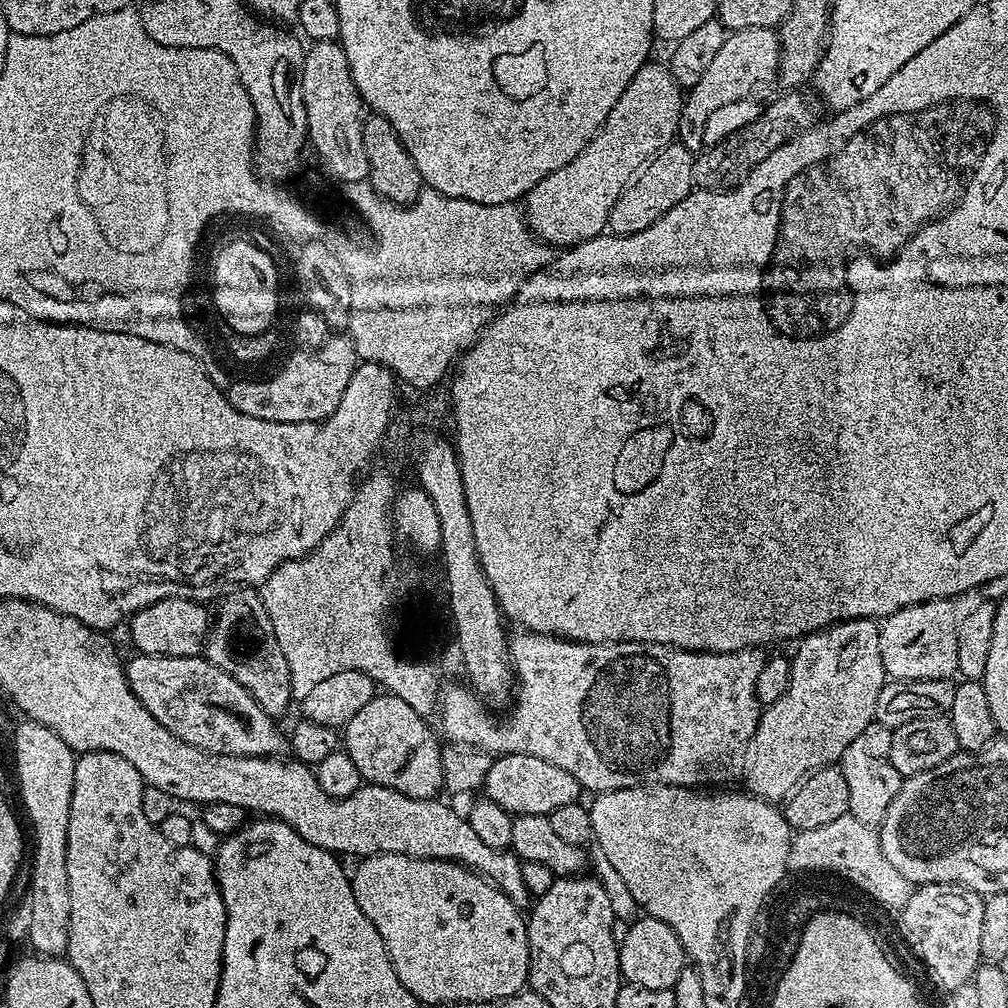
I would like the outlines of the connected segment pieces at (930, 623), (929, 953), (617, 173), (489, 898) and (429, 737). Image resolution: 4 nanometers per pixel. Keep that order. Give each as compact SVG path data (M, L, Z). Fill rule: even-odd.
M951 599L927 600L906 606L879 621L878 650L882 650L885 677L892 680L947 680L957 675L958 666L958 611Z
M921 884L904 907L899 909L900 932L908 948L928 967L932 980L944 990L951 990L969 983L982 963L982 922L985 897L976 888L963 888L960 884Z
M645 62L636 71L626 90L622 90L622 98L614 102L614 110L610 110L606 122L590 143L569 164L554 170L554 174L542 178L542 182L538 182L538 186L531 188L527 196L523 197L524 220L537 240L544 241L556 250L567 250L574 244L581 244L583 240L601 235L608 223L610 210L614 202L618 202L624 189L661 148L667 148L673 143L674 137L680 131L680 115L684 109L686 96L667 66L663 63L652 63Z
M382 852L379 856L365 856L357 864L360 865L357 866L356 873L353 871L350 876L354 898L358 902L362 914L366 914L366 918L370 918L374 930L378 930L402 986L406 986L406 990L410 990L410 994L417 996L421 1005L476 1004L476 1006L483 1006L488 1000L505 1000L525 991L528 982L528 959L530 958L526 916L518 905L501 888L497 888L491 880L481 876L479 872L473 872L471 868L466 868L451 860L422 860L402 854Z
M377 694L370 702L366 702L366 706L362 706L362 710L358 710L358 714L354 714L354 716L350 718L348 724L345 724L342 729L343 751L348 753L348 756L354 762L354 766L357 770L359 770L361 781L370 784L381 784L390 790L398 790L398 794L406 794L410 798L418 798L419 800L437 799L437 797L441 795L439 792L442 792L442 789L444 788L442 744L438 739L437 733L433 731L433 729L433 733L430 729L428 729L428 724L423 720L424 718L425 717L421 715L421 713L416 712L409 705L407 705L402 698L389 694Z

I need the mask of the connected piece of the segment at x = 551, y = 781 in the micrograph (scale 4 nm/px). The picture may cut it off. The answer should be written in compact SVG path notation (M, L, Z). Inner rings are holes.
M530 754L495 757L489 773L486 774L482 792L487 799L502 806L502 810L506 810L514 818L549 816L554 810L558 810L558 806L577 803L582 795L582 789L574 774L566 774L566 770L550 762L542 762L542 758L534 758Z

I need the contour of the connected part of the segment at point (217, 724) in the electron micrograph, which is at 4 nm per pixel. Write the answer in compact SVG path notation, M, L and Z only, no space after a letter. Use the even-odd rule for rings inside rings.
M136 654L134 656L133 660L128 660L126 664L130 690L142 702L142 706L146 706L149 714L182 742L203 752L209 752L212 756L276 758L281 755L280 751L283 748L285 750L286 736L285 733L280 733L278 726L280 724L269 717L230 674L212 665L203 655L174 657Z

